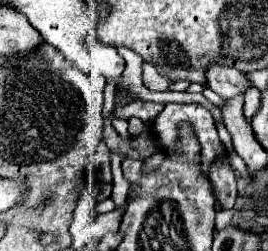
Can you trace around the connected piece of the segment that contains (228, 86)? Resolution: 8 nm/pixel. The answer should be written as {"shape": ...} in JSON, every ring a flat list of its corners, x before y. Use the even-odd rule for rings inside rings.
{"shape":[[216,65,214,69,210,69,206,77,208,77,208,87,224,99,244,95,252,87,252,83,244,73,236,69,222,69,222,65]]}

